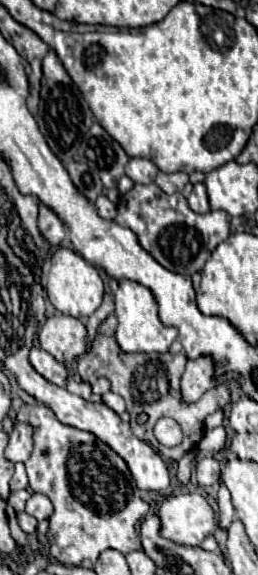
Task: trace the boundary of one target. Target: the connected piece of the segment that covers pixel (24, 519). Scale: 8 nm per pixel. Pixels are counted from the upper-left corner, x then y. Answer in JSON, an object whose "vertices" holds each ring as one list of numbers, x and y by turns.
{"vertices":[[21,512,21,514,17,516,17,520,19,520,19,526,21,526,23,532,27,532,27,534,35,534,35,532,37,532,37,520,35,520,33,516]]}

